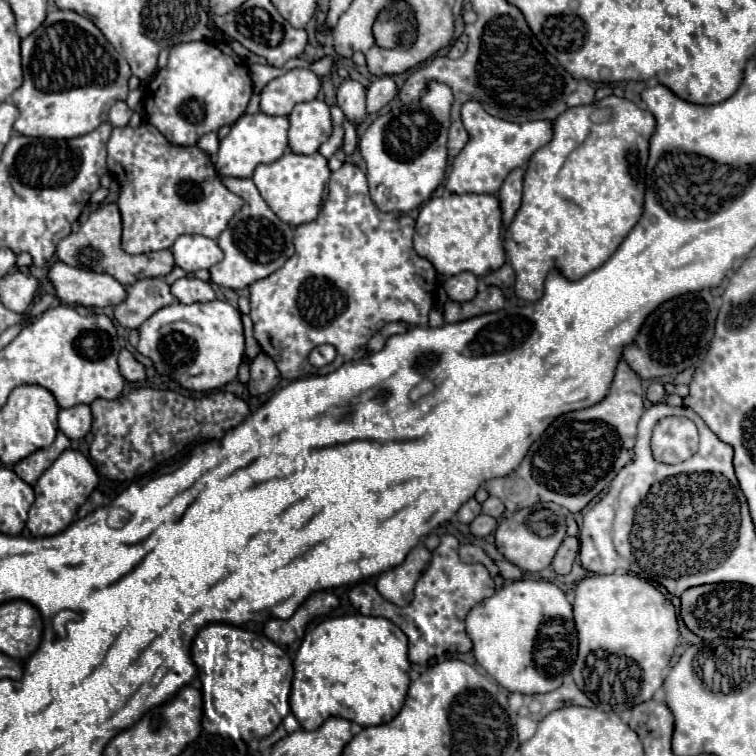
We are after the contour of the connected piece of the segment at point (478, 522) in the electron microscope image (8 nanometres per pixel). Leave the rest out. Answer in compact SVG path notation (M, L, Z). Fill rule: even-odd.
M479 514L473 522L471 522L471 534L477 536L477 538L483 538L483 536L489 536L491 532L495 532L497 528L497 520L493 516L487 516L487 514Z

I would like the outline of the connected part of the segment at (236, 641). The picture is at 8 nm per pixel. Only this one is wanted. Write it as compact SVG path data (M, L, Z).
M209 624L197 632L191 646L191 658L199 670L199 680L201 680L202 727L209 734L233 738L233 742L247 744L253 738L269 736L289 714L293 664L291 658L285 654L285 650L281 650L271 640L231 624Z

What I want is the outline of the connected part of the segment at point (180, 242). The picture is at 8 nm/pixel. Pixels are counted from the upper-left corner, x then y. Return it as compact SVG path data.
M199 234L179 236L171 252L175 256L175 264L181 266L185 272L211 268L223 258L223 252L217 246L217 242L207 236L199 236Z

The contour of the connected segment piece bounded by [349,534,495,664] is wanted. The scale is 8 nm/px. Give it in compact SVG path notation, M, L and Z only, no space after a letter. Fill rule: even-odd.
M453 534L441 536L441 544L433 550L433 560L429 568L421 574L415 586L415 598L405 606L393 606L393 602L383 600L371 582L357 584L349 598L351 604L367 616L383 616L397 624L409 638L409 660L425 664L433 656L445 652L469 652L473 648L471 638L465 632L467 612L481 600L495 594L495 582L483 564L465 564L459 558L459 540Z

